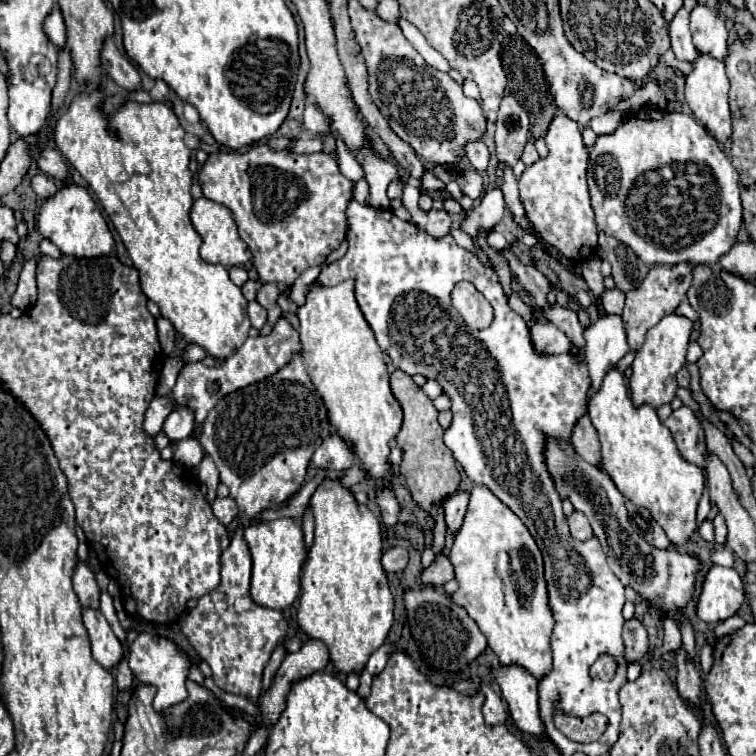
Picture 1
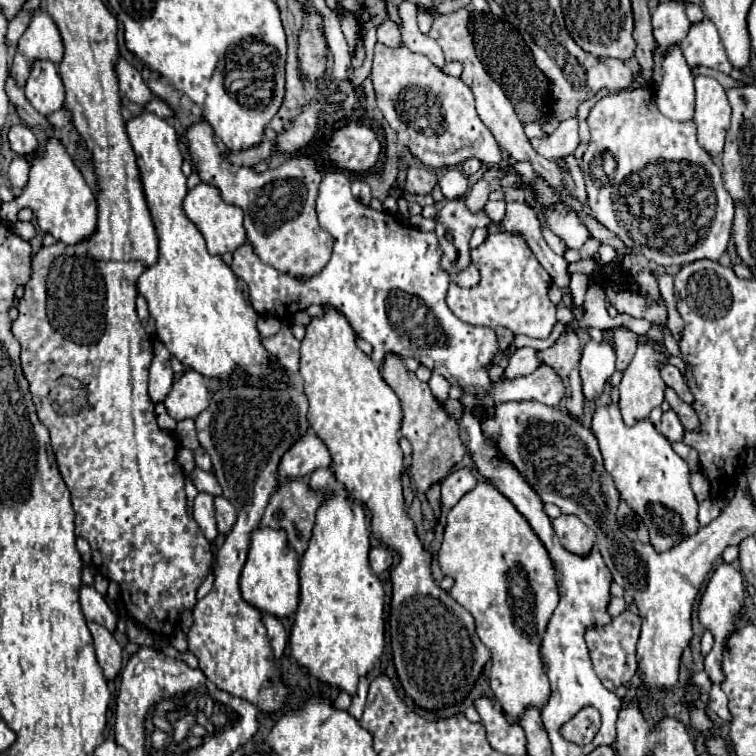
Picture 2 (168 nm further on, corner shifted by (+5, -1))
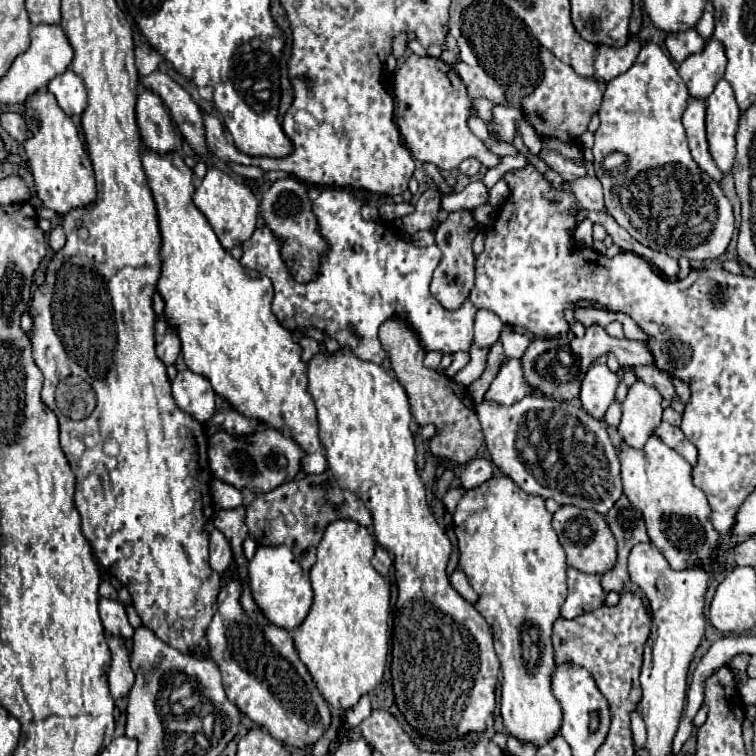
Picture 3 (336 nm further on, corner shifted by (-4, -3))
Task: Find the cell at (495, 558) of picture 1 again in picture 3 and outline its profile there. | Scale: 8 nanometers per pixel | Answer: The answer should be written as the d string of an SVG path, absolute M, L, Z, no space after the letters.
M506 475L502 477L492 477L488 479L488 483L482 483L480 487L476 489L470 489L466 491L466 495L460 499L456 511L454 511L454 531L456 531L456 537L458 537L458 549L460 549L460 563L458 563L458 569L462 569L466 575L468 575L468 581L472 585L472 589L478 593L478 603L474 605L478 609L478 613L490 623L492 631L494 631L494 649L496 649L496 655L502 663L502 721L504 721L504 729L510 737L516 737L520 743L524 745L534 745L534 747L542 747L544 743L552 741L560 729L560 703L556 701L556 697L552 695L552 689L550 689L550 677L552 677L552 671L556 667L554 663L554 653L552 653L552 641L550 641L550 635L552 635L552 623L560 617L560 607L566 599L566 555L564 555L564 549L558 541L558 535L556 531L552 529L552 515L546 511L544 507L544 499L540 499L540 495L528 495L526 491L522 491L512 479L508 479Z

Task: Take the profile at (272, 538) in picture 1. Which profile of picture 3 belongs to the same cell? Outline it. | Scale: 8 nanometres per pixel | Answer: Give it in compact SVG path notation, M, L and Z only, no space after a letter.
M258 547L256 555L250 561L248 575L252 597L270 623L290 631L306 619L312 605L312 587L308 575L300 569L298 561L294 559L288 547Z

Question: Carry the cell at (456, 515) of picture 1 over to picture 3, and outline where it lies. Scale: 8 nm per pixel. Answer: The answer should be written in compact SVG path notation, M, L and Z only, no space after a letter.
M476 457L476 459L472 459L466 465L466 469L462 473L462 483L460 485L464 489L474 489L474 487L480 487L490 477L492 477L492 465L490 465L490 461L484 459L484 457Z

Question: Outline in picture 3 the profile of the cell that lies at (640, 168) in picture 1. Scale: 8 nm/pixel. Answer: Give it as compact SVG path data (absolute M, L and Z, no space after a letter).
M652 41L644 43L644 47L640 49L638 57L636 57L636 63L624 71L624 75L618 75L616 79L608 81L606 85L606 91L604 91L604 99L602 99L602 105L600 105L600 111L598 111L598 117L600 117L600 127L596 129L594 133L594 171L596 171L596 177L600 179L602 187L604 187L604 201L606 201L606 211L616 219L616 223L620 227L624 227L636 241L640 241L642 245L646 247L652 247L654 251L662 251L674 259L678 257L688 257L688 259L696 259L696 261L706 261L706 259L718 259L728 243L730 243L730 237L734 233L734 215L732 215L732 205L730 201L726 199L726 195L722 193L720 185L714 183L698 165L696 161L692 159L690 155L690 149L688 149L688 141L686 141L686 131L684 131L684 125L682 125L682 113L684 113L684 107L688 103L688 89L686 89L686 83L680 79L674 63L670 61L670 57Z

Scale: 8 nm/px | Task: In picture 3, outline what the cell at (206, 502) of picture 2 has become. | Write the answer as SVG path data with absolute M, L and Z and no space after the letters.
M212 531L210 533L210 567L222 575L232 567L232 563L234 559L232 559L232 551L226 537L220 531Z

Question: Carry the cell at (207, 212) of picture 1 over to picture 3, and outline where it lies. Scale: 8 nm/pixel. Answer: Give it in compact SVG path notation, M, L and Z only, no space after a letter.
M210 167L194 193L194 203L210 221L224 249L230 251L236 243L242 245L246 239L252 237L258 221L258 197L244 179L232 175L230 171Z

